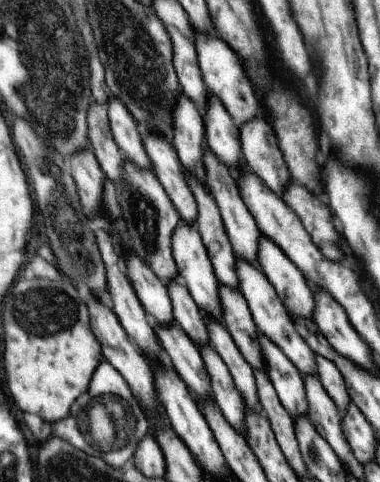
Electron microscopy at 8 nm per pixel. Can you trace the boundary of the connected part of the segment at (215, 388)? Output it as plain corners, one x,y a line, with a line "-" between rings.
198,345
198,349
204,359
205,370
209,374
210,399
229,424
245,437
243,399
234,385
231,373
210,345

